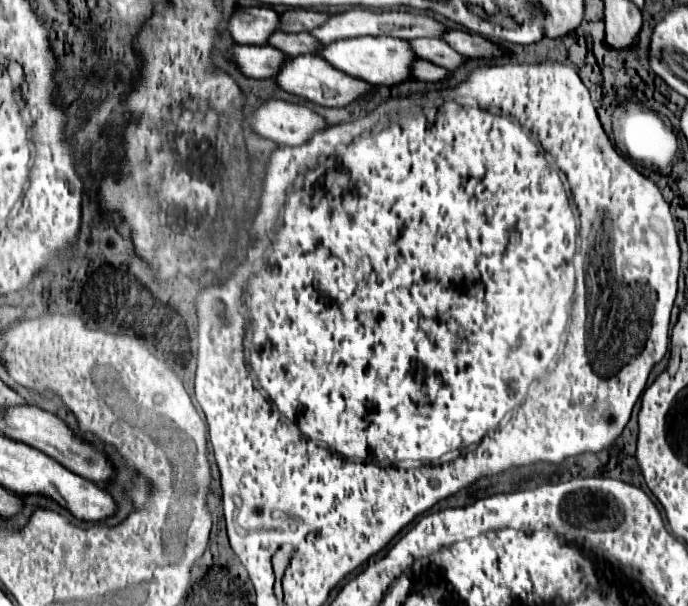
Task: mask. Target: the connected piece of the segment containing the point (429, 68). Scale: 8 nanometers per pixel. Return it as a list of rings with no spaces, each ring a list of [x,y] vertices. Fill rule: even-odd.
[[[424,59],[414,61],[412,73],[414,73],[414,77],[420,79],[420,81],[434,81],[434,83],[452,77],[452,71],[448,71],[448,69],[444,69],[444,67],[438,67],[438,65],[434,65],[434,63],[430,63],[430,61],[424,61]]]

